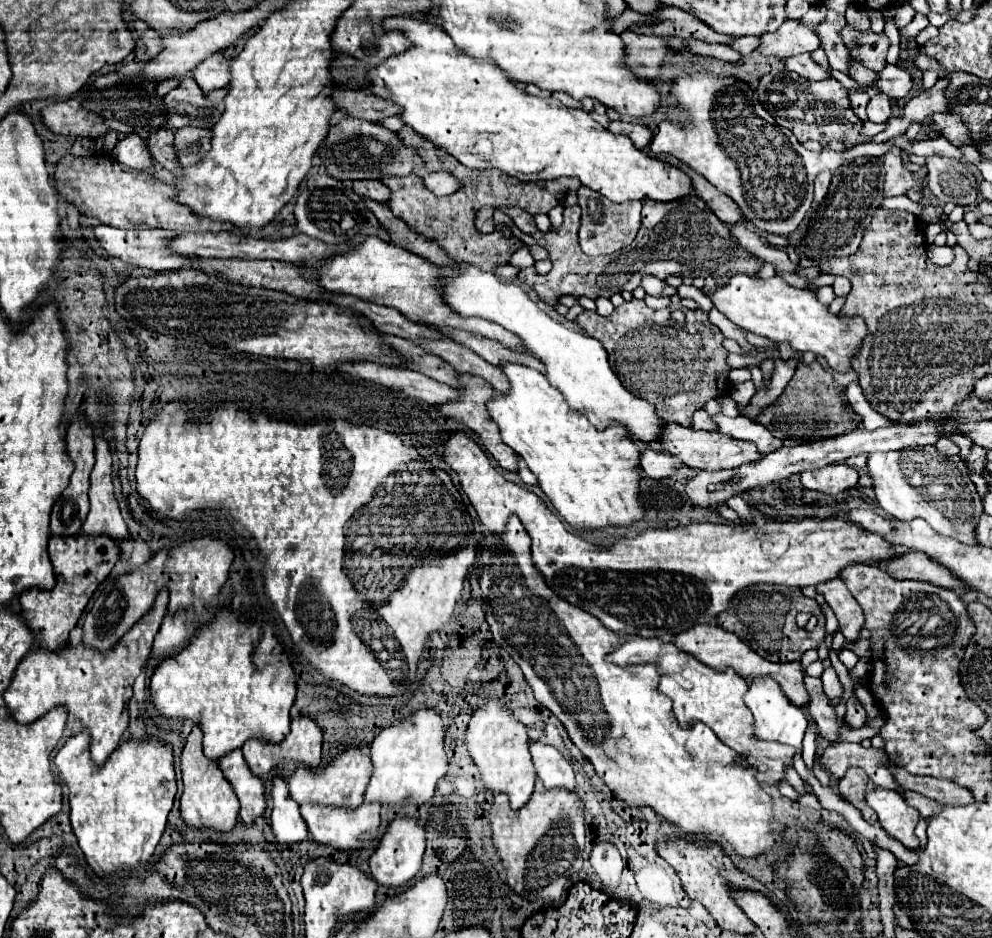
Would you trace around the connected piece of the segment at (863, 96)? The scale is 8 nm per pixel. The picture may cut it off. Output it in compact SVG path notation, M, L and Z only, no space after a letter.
M854 91L854 93L850 93L850 101L852 101L854 113L856 113L862 121L868 121L868 115L866 115L866 105L868 105L868 101L870 101L868 93L864 93L864 91Z

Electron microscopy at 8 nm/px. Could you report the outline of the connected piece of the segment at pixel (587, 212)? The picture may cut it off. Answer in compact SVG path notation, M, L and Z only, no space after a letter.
M588 187L578 189L578 205L582 209L582 225L580 225L580 247L586 255L598 257L598 255L608 255L616 253L622 247L628 247L638 229L640 229L640 211L642 203L640 201L626 201L626 203L612 203L606 197L594 193Z

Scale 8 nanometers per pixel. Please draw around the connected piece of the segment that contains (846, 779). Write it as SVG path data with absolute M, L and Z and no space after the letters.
M858 767L848 769L848 773L840 779L838 789L840 789L840 795L848 803L852 803L870 825L874 825L878 821L878 817L874 817L874 811L866 805L866 799L864 799L866 789L868 789L868 777L862 769L858 769Z

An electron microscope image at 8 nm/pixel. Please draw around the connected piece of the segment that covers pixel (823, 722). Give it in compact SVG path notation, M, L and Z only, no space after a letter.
M804 677L806 689L810 693L810 703L808 703L808 713L812 715L814 723L818 725L818 731L824 739L828 739L830 743L836 743L840 737L840 727L844 727L844 719L836 717L836 709L832 705L832 701L826 697L824 689L822 689L822 681L814 679L814 677Z

